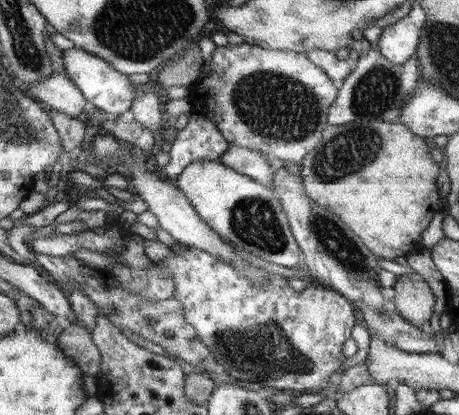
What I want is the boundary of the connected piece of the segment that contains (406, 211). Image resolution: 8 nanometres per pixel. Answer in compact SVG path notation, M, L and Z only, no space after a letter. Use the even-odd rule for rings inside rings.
M368 119L337 126L329 124L324 132L325 142L321 142L321 146L317 146L317 150L313 150L313 154L309 153L301 164L301 166L303 166L301 174L303 174L303 183L305 184L306 193L319 206L328 208L333 214L336 214L339 218L343 218L343 220L349 224L351 230L353 230L357 236L360 236L369 247L369 250L372 250L373 254L376 254L377 256L393 260L401 256L407 257L408 254L415 249L421 248L421 234L423 234L423 230L431 224L431 220L433 220L433 216L435 216L435 211L441 208L441 206L439 206L441 194L439 194L437 178L439 178L439 174L441 174L441 171L443 170L441 170L441 166L439 166L438 162L435 162L435 159L433 158L431 153L432 143L430 140L415 134L409 127L406 127L401 123Z

